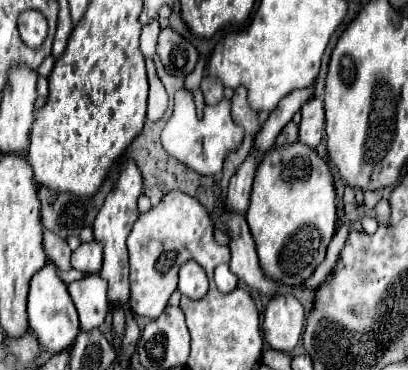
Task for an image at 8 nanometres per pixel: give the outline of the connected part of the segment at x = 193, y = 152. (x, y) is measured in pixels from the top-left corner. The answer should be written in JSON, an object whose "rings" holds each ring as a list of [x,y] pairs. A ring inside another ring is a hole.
{"rings":[[[179,90],[175,94],[175,108],[173,114],[169,118],[169,122],[163,128],[161,134],[161,142],[163,148],[169,152],[171,158],[179,160],[181,164],[185,164],[187,168],[199,172],[199,174],[219,174],[223,160],[227,156],[227,152],[239,148],[239,144],[243,142],[243,128],[235,126],[231,120],[231,102],[229,100],[221,100],[215,106],[205,106],[203,112],[197,112],[195,106],[195,98],[189,90]]]}

